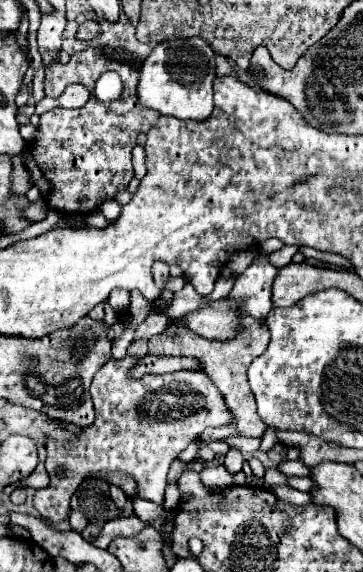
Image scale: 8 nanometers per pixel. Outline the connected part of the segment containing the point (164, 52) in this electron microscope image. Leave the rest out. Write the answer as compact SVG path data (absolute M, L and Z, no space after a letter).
M202 38L160 42L140 68L138 100L164 116L180 120L206 120L212 114L212 80L216 76L216 54Z

